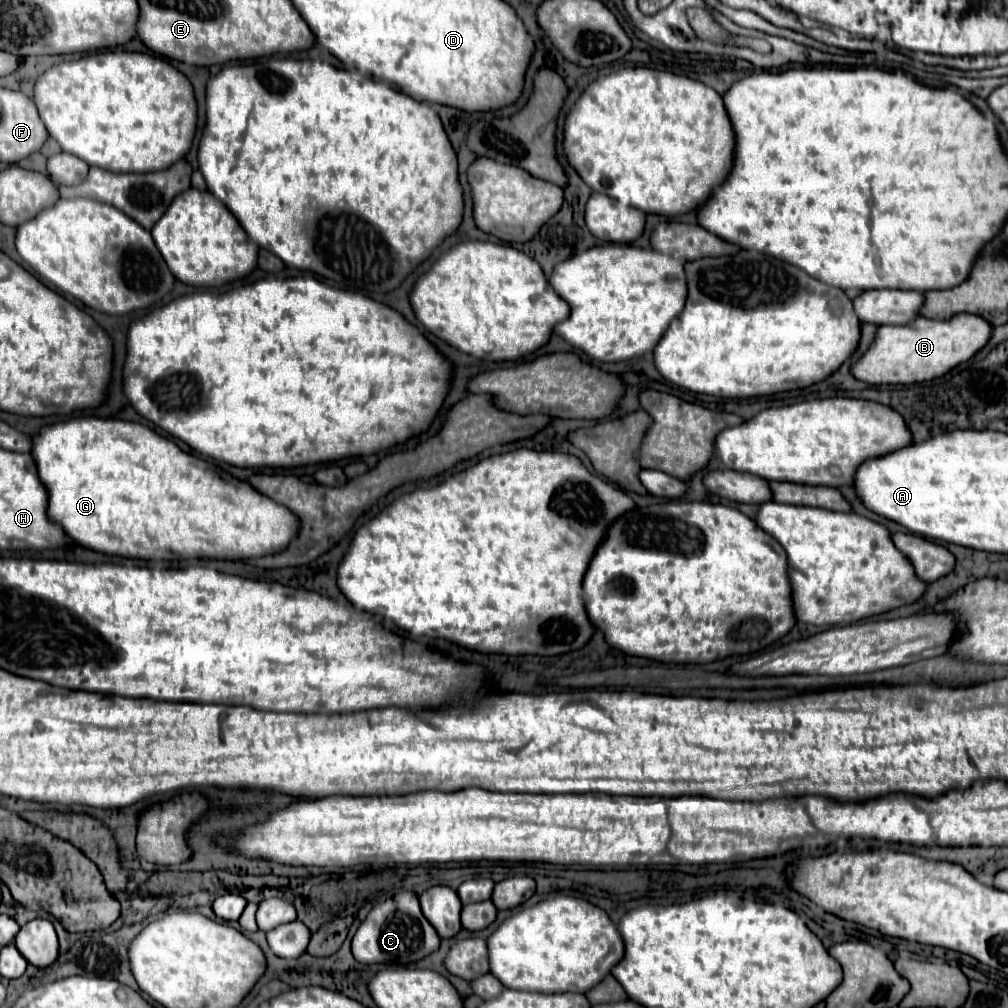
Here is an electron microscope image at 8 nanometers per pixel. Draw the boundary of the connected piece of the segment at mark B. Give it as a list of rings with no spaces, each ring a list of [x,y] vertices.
[[[968,312],[954,314],[948,320],[930,320],[916,316],[910,324],[904,326],[880,326],[876,330],[874,342],[870,348],[852,364],[850,372],[854,378],[868,384],[912,384],[938,378],[958,366],[960,362],[970,360],[990,338],[992,326]]]

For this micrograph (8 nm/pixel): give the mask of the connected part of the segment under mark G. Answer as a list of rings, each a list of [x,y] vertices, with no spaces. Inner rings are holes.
[[[80,416],[66,422],[56,422],[50,426],[44,426],[38,430],[36,436],[32,436],[34,448],[30,450],[32,460],[38,468],[38,476],[42,486],[48,492],[48,520],[58,524],[68,538],[72,538],[78,546],[104,552],[104,554],[116,554],[126,558],[150,558],[150,560],[190,560],[190,558],[224,558],[224,560],[238,560],[238,558],[258,558],[264,554],[278,552],[288,546],[292,536],[296,534],[296,518],[290,510],[284,506],[278,506],[270,498],[262,496],[248,484],[240,482],[238,478],[232,478],[230,474],[222,472],[216,464],[206,462],[202,458],[196,458],[184,450],[180,450],[172,440],[162,438],[148,426],[136,424],[136,422],[124,422],[124,420],[108,420],[108,418],[94,418],[94,416]]]

